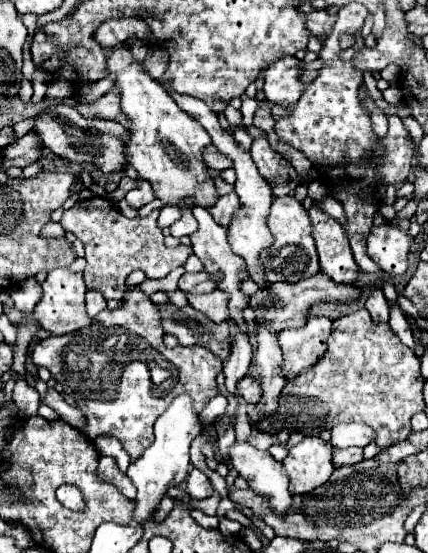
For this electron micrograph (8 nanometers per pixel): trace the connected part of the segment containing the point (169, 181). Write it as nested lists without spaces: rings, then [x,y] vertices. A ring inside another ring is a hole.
[[[120,43],[112,47],[106,61],[106,77],[114,77],[114,87],[120,91],[120,107],[130,121],[128,141],[126,141],[126,161],[138,171],[138,175],[154,183],[156,197],[166,205],[182,207],[182,217],[170,227],[170,235],[184,237],[196,231],[196,219],[186,207],[186,197],[192,197],[192,205],[212,207],[218,199],[212,177],[206,175],[206,165],[202,163],[202,149],[210,145],[210,135],[196,123],[188,113],[184,113],[172,97],[164,91],[160,81],[152,79],[144,69],[144,63],[134,61],[128,45]]]

